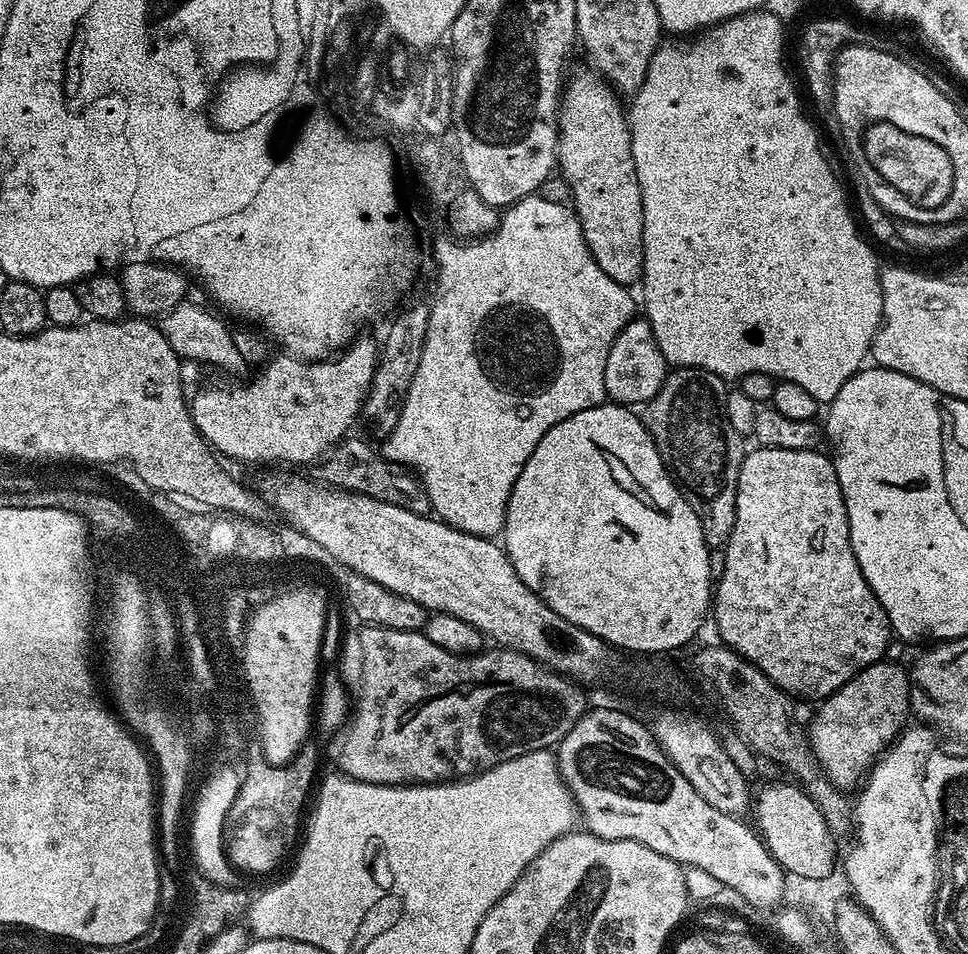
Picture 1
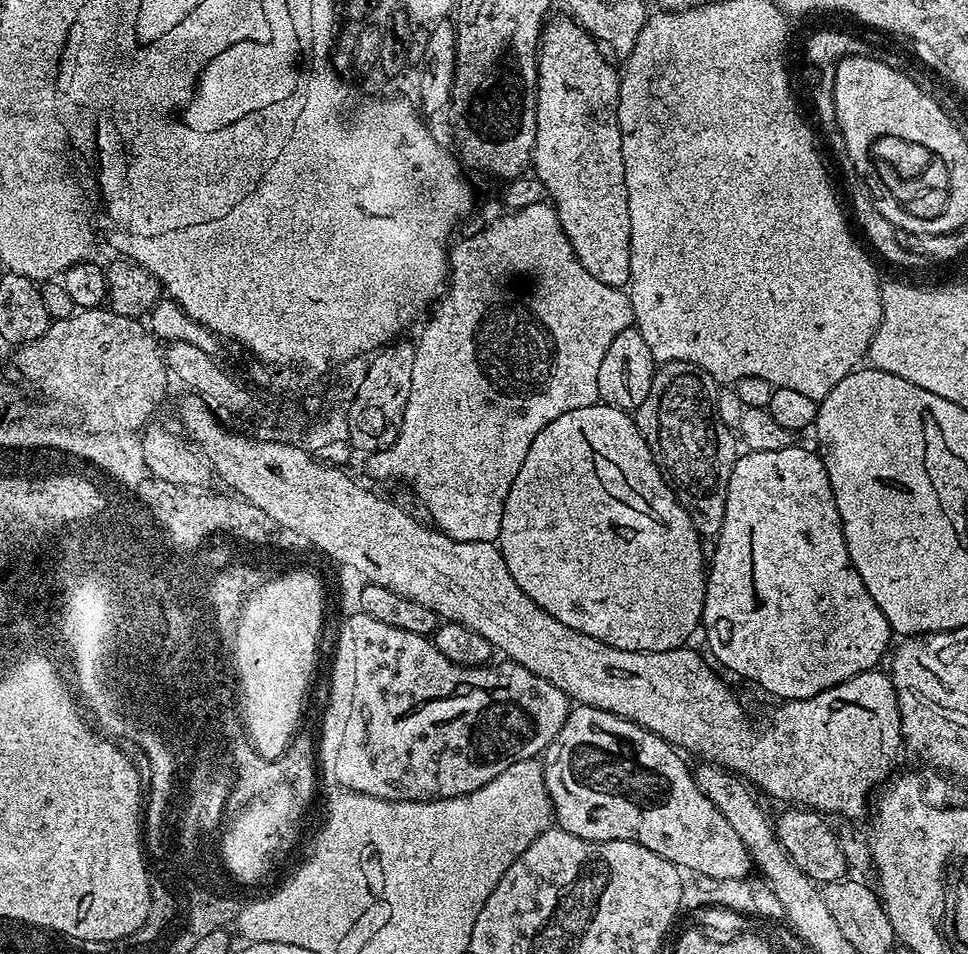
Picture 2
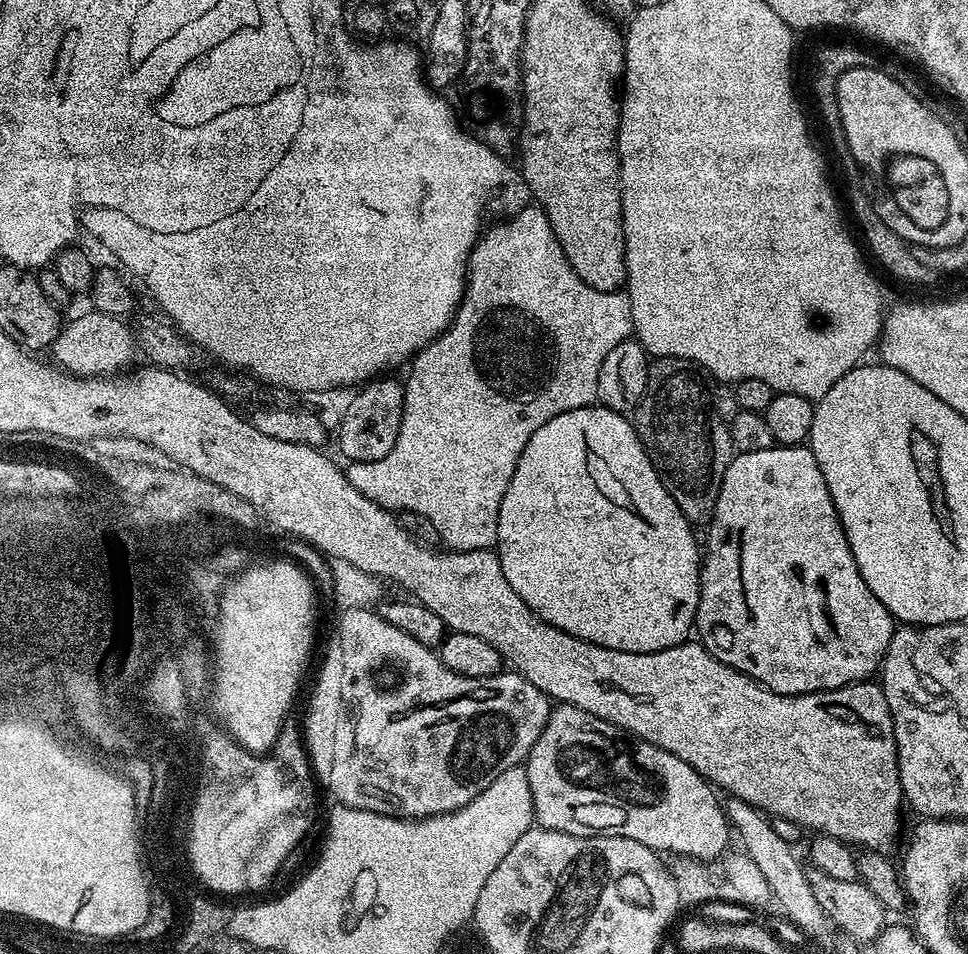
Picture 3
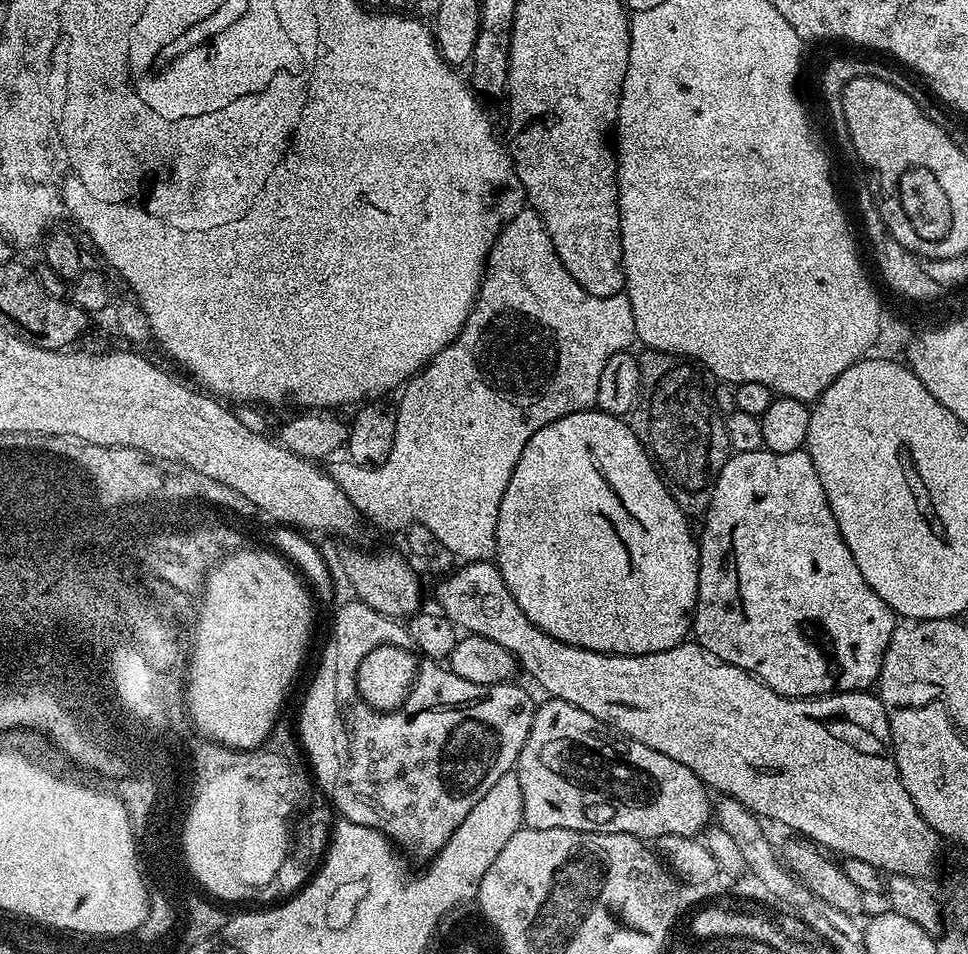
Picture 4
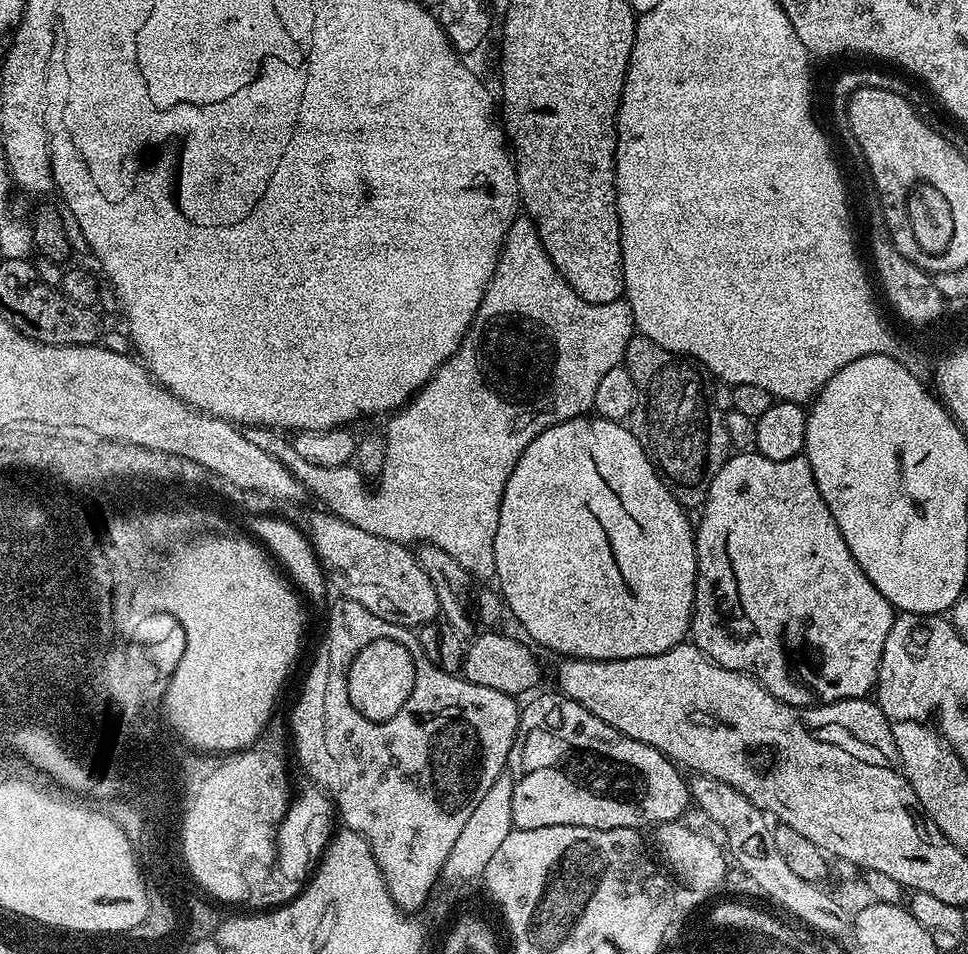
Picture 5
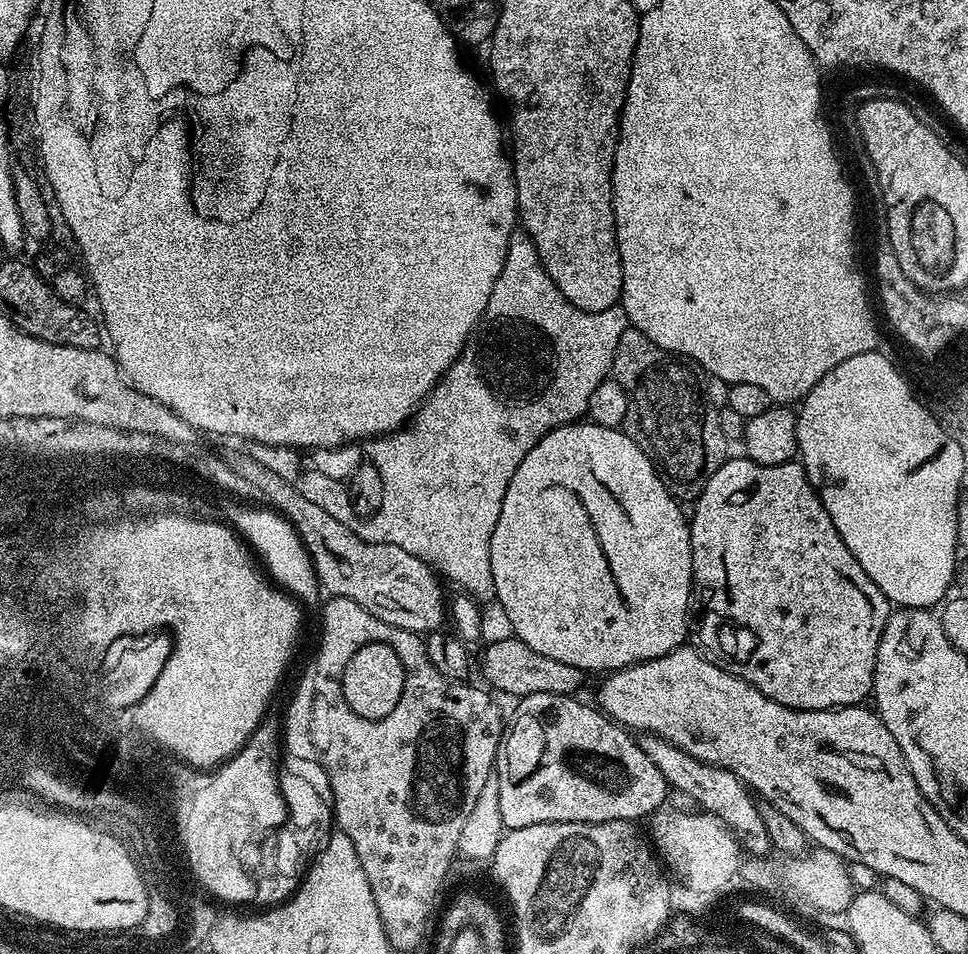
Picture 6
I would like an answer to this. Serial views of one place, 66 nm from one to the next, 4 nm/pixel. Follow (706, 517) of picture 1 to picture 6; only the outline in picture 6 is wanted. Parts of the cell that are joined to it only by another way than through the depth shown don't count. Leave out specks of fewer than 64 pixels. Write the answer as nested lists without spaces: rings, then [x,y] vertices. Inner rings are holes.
[[[630,326],[622,334],[622,338],[618,338],[618,350],[614,354],[611,375],[628,395],[628,418],[622,425],[623,431],[628,433],[630,439],[642,450],[642,454],[650,458],[671,496],[675,496],[680,502],[695,501],[702,494],[706,482],[724,464],[730,448],[730,442],[722,434],[722,426],[718,426],[718,411],[708,404],[704,396],[701,373],[691,363],[662,350],[654,342],[650,342],[646,334]]]

